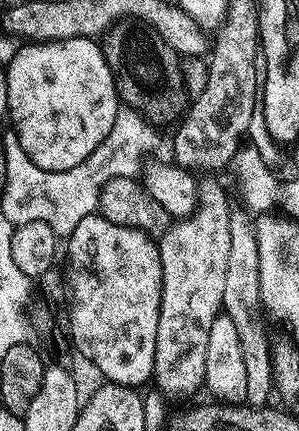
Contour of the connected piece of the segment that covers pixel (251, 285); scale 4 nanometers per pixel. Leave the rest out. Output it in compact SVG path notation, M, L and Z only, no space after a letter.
M229 210L230 257L226 261L226 285L222 289L223 314L228 315L238 329L238 342L242 345L242 362L246 368L246 400L251 406L263 407L274 395L272 377L272 345L264 323L252 312L251 303L260 303L260 266L258 265L258 241L253 216L247 210Z

